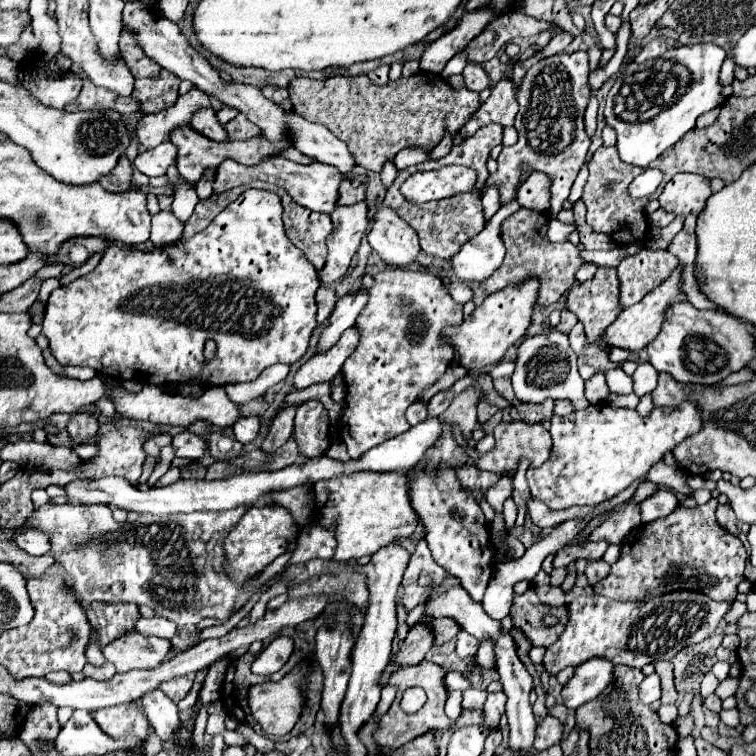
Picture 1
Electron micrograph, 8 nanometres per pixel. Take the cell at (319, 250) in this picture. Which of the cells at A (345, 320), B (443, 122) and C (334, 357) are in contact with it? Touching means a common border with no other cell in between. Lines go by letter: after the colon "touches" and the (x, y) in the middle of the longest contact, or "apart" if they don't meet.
A: apart
B: apart
C: apart

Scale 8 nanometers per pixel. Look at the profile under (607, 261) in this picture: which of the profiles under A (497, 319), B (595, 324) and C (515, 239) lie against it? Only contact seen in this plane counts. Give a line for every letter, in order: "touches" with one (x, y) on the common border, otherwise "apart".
A: apart
B: touches (607, 267)
C: touches (582, 257)

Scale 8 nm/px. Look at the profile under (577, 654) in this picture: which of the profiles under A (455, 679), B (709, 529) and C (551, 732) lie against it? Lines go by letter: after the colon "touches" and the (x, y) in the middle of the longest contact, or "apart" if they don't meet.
A: apart
B: touches (665, 592)
C: apart

